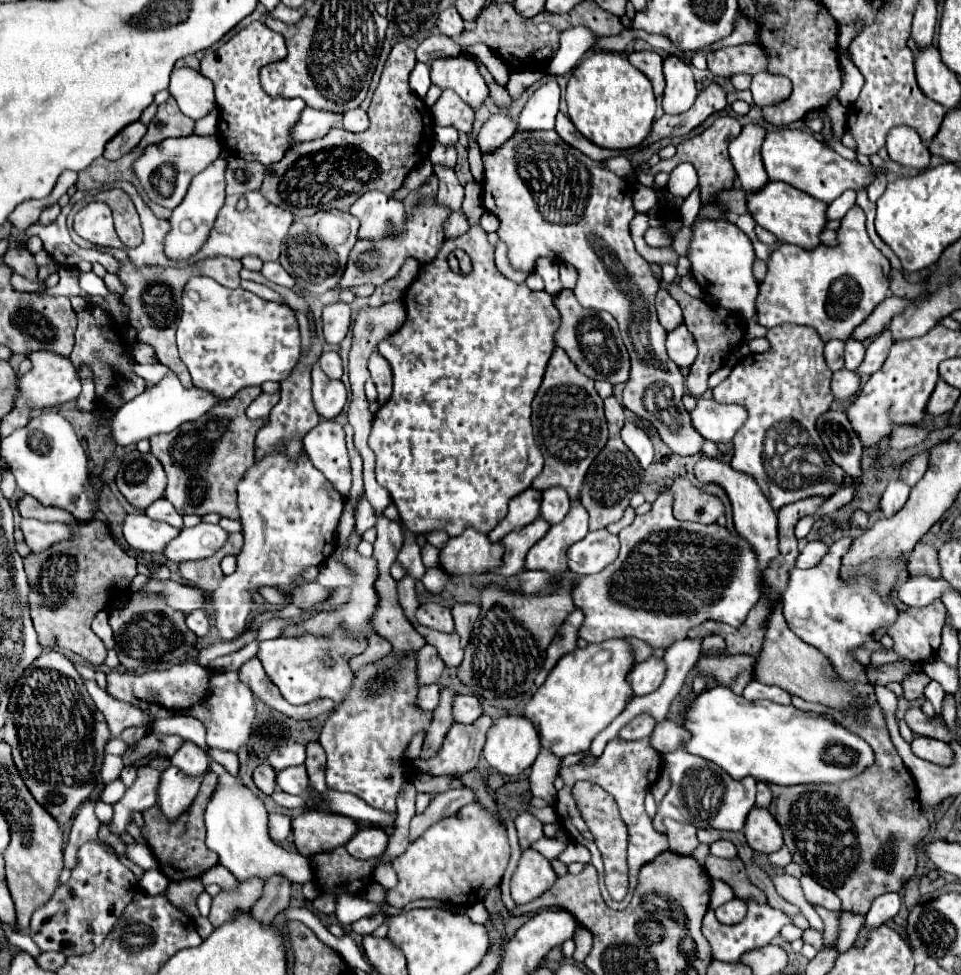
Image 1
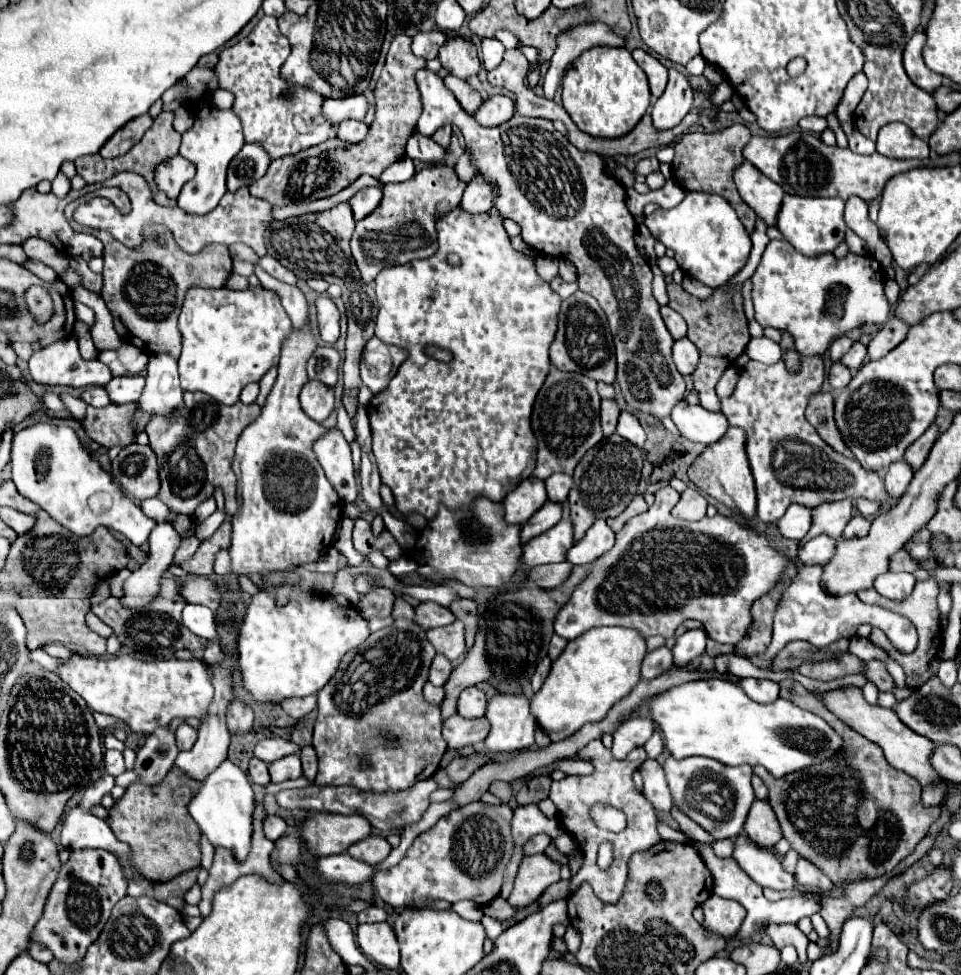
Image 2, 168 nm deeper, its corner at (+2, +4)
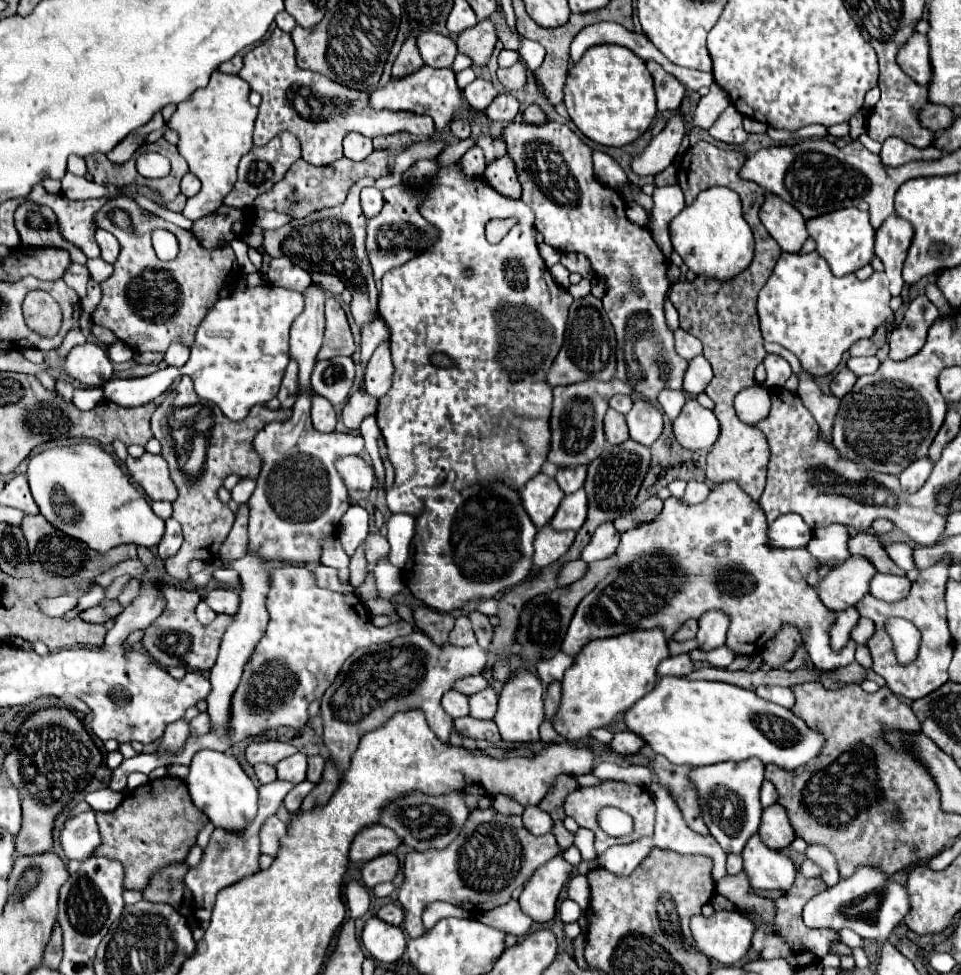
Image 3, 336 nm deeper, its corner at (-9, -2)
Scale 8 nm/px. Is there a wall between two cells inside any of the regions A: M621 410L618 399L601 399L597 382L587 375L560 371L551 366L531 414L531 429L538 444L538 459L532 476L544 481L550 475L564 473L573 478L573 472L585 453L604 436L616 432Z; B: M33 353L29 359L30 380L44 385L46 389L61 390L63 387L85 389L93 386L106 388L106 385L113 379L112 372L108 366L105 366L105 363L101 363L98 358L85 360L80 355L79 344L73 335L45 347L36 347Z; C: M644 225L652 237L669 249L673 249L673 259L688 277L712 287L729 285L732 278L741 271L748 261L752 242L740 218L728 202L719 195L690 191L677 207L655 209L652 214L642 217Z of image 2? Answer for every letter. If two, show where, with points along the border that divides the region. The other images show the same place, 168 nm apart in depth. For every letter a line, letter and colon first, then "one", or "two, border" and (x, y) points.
A: two, border (601, 399), (599, 418), (601, 431), (604, 435)
B: one
C: one

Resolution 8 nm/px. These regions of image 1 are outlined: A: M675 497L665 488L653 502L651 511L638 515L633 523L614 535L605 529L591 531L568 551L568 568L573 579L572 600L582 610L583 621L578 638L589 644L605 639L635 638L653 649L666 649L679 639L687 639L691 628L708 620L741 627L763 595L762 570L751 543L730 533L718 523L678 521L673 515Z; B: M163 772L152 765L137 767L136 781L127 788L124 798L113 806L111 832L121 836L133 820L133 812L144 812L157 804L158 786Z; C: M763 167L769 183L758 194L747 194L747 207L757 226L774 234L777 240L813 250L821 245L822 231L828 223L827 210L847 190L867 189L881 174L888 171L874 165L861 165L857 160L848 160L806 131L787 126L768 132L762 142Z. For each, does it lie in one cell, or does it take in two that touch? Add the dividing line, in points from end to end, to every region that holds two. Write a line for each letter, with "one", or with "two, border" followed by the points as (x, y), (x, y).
A: two, border (617, 535), (619, 549), (615, 559), (595, 573), (576, 576)
B: one
C: two, border (769, 181), (787, 182), (796, 189), (829, 203)

